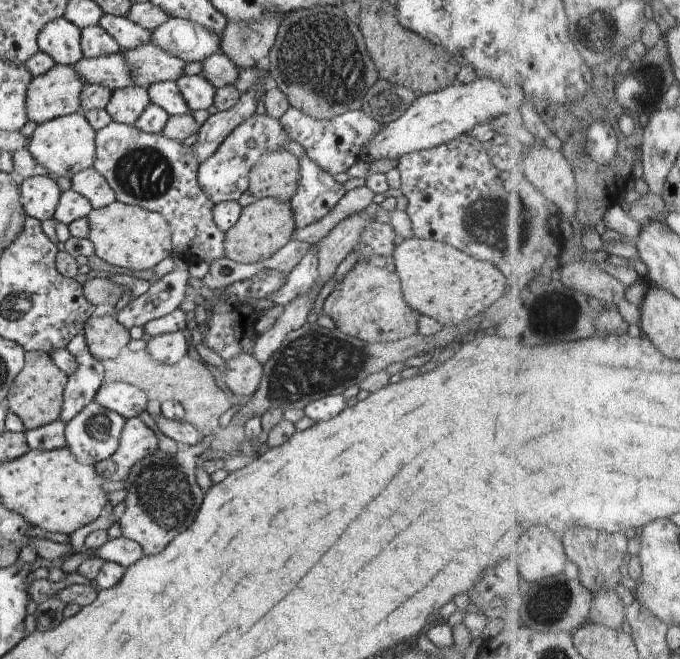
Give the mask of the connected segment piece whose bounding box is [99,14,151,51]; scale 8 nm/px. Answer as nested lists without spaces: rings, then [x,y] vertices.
[[[103,14],[99,25],[117,40],[120,50],[130,50],[150,40],[151,31],[132,22],[127,16]]]

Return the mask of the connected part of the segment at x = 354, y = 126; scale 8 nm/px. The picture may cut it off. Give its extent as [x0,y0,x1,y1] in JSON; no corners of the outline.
[280,107,382,174]

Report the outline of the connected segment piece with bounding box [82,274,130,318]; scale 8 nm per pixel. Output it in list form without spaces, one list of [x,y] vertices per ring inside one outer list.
[[[92,274],[83,285],[83,293],[89,303],[95,306],[92,316],[103,318],[115,316],[118,301],[124,292],[130,291],[128,286],[122,286],[98,275]]]

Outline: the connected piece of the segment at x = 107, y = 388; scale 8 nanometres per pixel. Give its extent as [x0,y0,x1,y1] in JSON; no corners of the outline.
[94,382,148,419]

